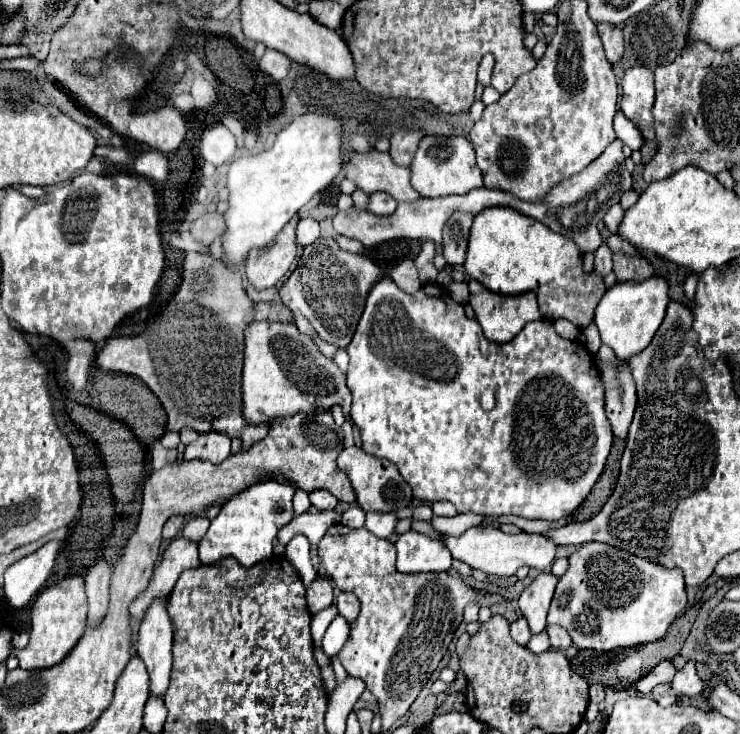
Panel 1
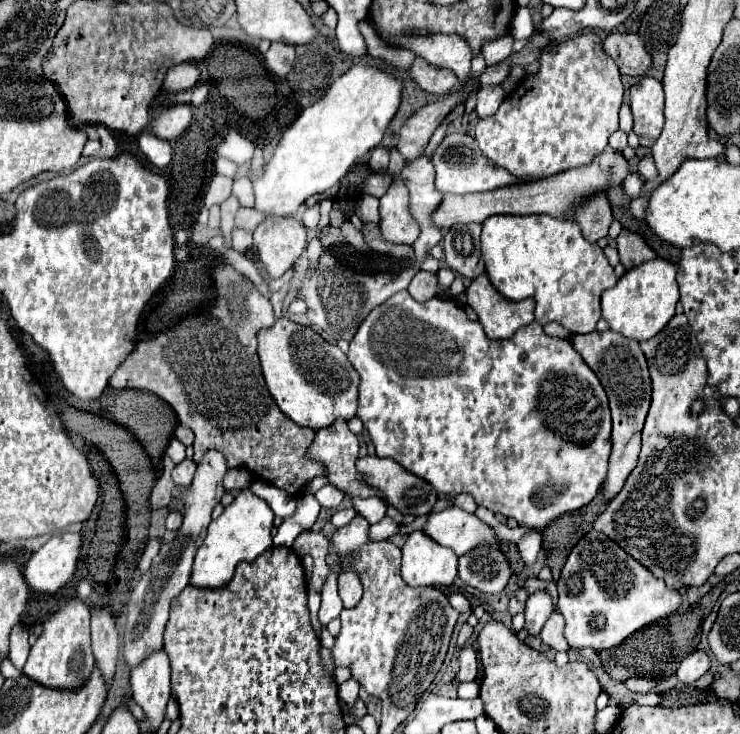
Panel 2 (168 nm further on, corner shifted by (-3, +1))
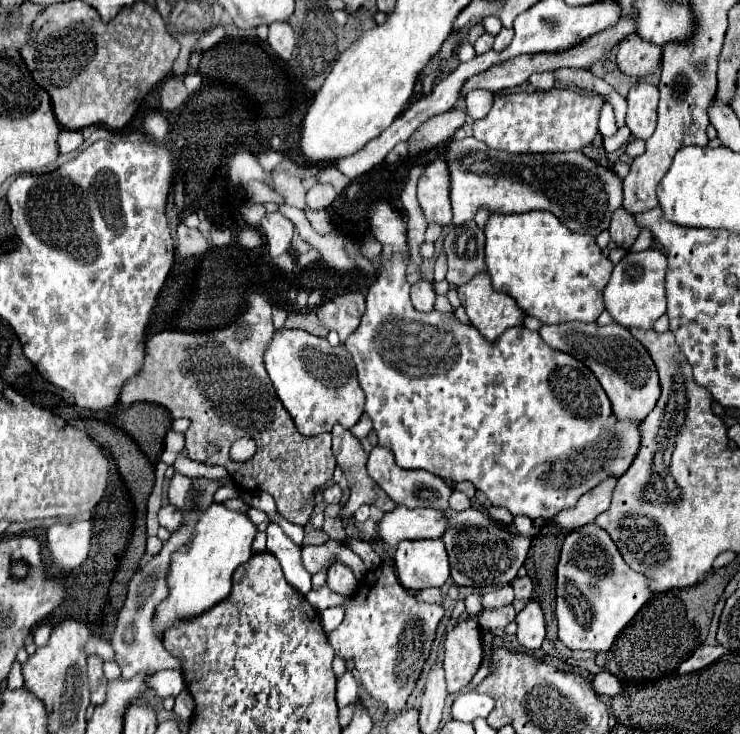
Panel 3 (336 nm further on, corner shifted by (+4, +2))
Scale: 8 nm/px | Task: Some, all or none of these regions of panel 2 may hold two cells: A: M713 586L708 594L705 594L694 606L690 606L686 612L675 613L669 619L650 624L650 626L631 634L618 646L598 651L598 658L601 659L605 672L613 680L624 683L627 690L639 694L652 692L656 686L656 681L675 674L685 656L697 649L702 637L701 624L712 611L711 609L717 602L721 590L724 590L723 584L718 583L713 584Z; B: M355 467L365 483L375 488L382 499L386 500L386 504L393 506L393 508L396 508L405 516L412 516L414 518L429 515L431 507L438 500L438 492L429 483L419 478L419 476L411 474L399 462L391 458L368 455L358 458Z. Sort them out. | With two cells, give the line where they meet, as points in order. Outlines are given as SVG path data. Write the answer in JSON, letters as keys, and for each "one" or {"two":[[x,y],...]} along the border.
{"A":{"two":[[656,680],[653,677],[639,675],[629,677],[623,682]]},"B":"one"}

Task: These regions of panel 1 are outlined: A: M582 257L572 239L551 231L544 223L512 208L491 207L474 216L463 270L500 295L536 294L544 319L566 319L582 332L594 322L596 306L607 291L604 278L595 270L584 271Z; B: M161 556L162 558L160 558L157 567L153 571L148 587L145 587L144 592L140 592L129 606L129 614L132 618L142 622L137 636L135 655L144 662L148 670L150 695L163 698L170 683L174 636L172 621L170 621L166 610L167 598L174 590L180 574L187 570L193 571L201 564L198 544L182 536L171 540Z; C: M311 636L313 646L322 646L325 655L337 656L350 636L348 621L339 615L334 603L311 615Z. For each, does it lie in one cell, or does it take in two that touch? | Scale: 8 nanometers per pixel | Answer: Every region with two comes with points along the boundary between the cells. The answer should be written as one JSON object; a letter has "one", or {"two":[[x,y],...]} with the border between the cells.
{"A":"one","B":{"two":[[166,600],[155,599],[147,608],[142,621]]},"C":{"two":[[338,613],[325,629],[320,642],[321,645]]}}

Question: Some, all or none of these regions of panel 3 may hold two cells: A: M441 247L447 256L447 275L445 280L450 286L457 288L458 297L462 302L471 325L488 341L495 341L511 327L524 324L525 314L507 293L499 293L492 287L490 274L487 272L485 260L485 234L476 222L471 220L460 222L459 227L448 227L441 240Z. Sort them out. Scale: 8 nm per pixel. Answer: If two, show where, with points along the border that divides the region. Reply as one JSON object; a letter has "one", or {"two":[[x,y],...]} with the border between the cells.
{"A":{"two":[[486,272],[478,272],[470,280],[457,288]]}}

